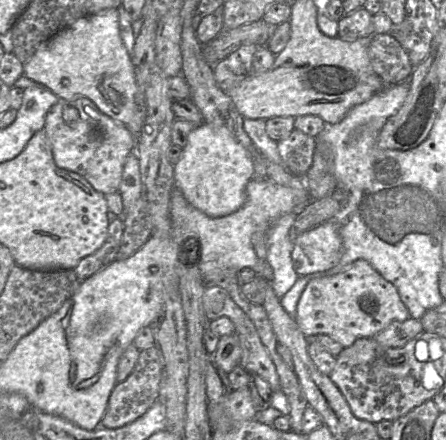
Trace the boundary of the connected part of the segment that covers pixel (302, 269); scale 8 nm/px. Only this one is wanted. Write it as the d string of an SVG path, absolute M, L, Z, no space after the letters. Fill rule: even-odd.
M328 220L295 236L291 259L295 272L305 276L333 268L342 252L338 226L333 220Z

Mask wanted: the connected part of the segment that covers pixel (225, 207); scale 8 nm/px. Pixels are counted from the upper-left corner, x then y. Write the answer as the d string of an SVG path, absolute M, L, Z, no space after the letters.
M206 122L196 125L190 132L186 145L182 148L182 154L178 163L174 166L175 188L179 189L185 199L196 209L200 210L209 217L217 218L227 216L242 207L246 200L246 186L254 178L254 164L247 149L225 128L215 127Z

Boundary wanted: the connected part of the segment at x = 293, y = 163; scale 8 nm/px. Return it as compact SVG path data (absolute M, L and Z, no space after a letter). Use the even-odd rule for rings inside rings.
M294 129L288 137L277 144L282 166L291 174L304 178L312 166L317 137Z

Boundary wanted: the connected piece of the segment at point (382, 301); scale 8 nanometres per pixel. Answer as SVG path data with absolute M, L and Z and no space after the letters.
M358 259L334 275L312 278L300 296L294 318L307 338L316 334L326 334L345 348L359 338L374 337L393 321L410 318L410 313L394 284L383 278L368 261Z

